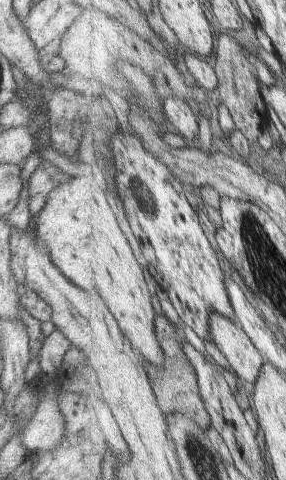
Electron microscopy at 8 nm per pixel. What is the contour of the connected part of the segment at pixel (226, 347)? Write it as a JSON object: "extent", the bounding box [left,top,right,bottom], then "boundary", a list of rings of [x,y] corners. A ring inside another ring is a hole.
{"extent":[211,313,267,382],"boundary":[[[223,313],[211,315],[212,343],[227,359],[241,382],[256,382],[267,362],[247,330]]]}

